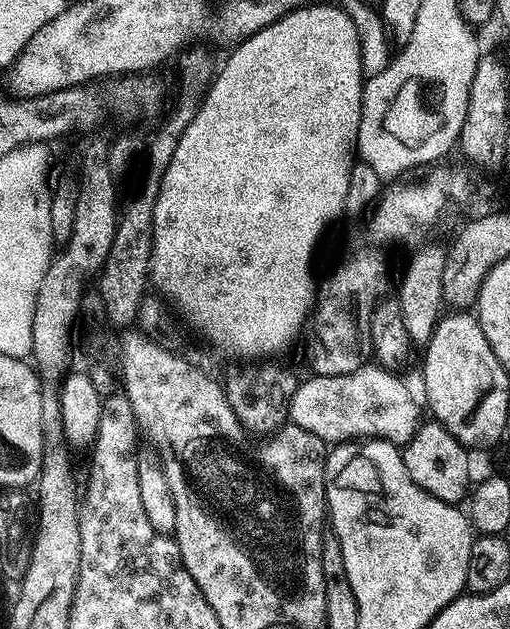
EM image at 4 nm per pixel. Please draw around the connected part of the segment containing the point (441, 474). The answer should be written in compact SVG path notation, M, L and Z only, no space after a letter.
M436 421L422 422L401 452L403 465L407 465L411 481L415 481L419 489L431 493L431 497L439 497L439 501L454 505L464 504L471 490L469 455L467 448L458 439L451 437L451 433L447 433L442 423Z

